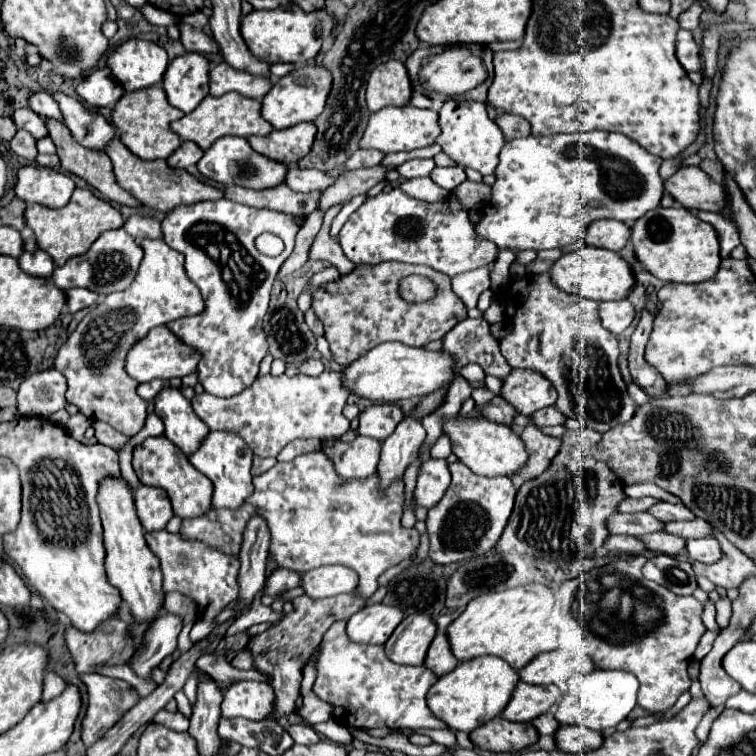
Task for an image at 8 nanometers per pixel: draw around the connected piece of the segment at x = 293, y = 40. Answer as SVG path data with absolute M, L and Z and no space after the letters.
M290 4L290 6L278 6L276 10L252 10L242 18L240 32L250 52L258 60L266 64L290 62L290 64L302 66L308 60L314 60L314 56L322 50L324 42L332 36L334 26L336 26L336 20L326 8L304 12L302 8Z

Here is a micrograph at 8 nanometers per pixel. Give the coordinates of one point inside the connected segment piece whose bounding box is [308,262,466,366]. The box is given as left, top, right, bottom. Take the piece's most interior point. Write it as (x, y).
(359, 311)

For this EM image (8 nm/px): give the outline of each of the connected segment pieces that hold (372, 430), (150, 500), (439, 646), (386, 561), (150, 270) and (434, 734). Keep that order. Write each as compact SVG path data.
M384 404L384 406L368 406L360 412L360 428L358 432L362 436L378 438L384 440L392 434L392 430L402 422L402 410L394 404Z
M140 486L134 492L134 506L136 506L138 518L142 522L142 528L146 532L164 530L168 520L174 516L170 498L168 498L164 488Z
M438 632L434 642L430 644L430 650L428 650L428 658L426 658L426 668L430 668L438 678L448 674L450 670L454 670L454 666L458 664L456 656L452 654L452 648L450 648L450 640L446 636L446 632Z
M322 450L312 452L312 454L302 454L302 456L294 458L292 462L278 462L268 472L256 476L252 482L254 482L254 494L250 498L246 498L240 508L236 508L236 510L212 508L208 514L204 514L200 518L182 520L180 536L184 540L204 542L206 546L212 546L214 550L220 550L228 556L238 556L248 520L252 516L260 514L266 520L268 530L270 530L268 554L276 562L276 570L288 568L292 572L304 574L318 566L326 566L330 558L329 562L346 566L358 574L358 578L360 578L358 592L366 598L376 592L378 576L384 570L388 570L392 564L402 562L418 548L420 534L414 528L404 530L400 526L402 504L404 504L404 486L396 486L396 490L392 490L392 494L388 494L388 498L376 498L376 474L372 478L366 478L364 482L348 482L348 486L340 486L340 478L336 478L336 472L332 472L332 462L328 462L328 458L324 458Z
M144 238L140 240L140 248L144 250L144 258L132 286L100 298L62 344L54 362L54 368L68 380L68 402L76 404L90 420L108 422L126 436L134 436L142 430L148 408L148 402L136 394L138 382L124 372L128 350L144 338L150 328L204 310L202 294L184 270L184 254L170 248L162 238Z
M446 728L446 730L416 730L418 734L426 734L430 736L434 742L446 746L446 748L454 748L456 746L456 736L454 736L454 730Z

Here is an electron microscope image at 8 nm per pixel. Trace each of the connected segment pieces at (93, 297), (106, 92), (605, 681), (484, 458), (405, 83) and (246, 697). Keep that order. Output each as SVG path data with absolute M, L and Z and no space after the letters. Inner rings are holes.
M84 288L64 290L64 296L66 296L66 308L72 314L82 310L82 308L88 308L88 306L96 304L96 300L98 300L98 294L92 294L90 290L84 290Z
M98 68L94 70L80 86L78 86L78 96L94 108L100 106L114 106L124 94L124 88L112 78L110 68Z
M594 670L586 676L574 676L568 680L568 688L560 698L560 704L556 706L554 716L560 724L578 724L596 732L616 728L636 706L638 686L640 684L632 674L616 670Z
M460 414L442 418L442 432L450 438L452 452L458 456L462 464L466 464L472 472L482 476L512 476L526 462L526 450L520 442L520 436L512 432L510 426L498 424L486 418L464 418Z
M390 60L372 70L366 88L366 102L370 112L386 106L406 106L412 96L412 86L404 62Z
M234 682L222 694L222 716L264 720L272 714L272 688L266 682Z

